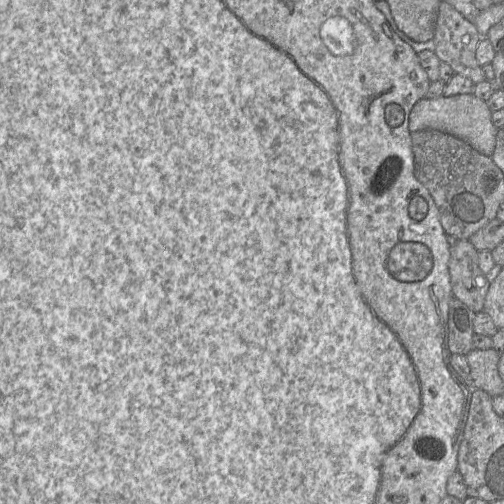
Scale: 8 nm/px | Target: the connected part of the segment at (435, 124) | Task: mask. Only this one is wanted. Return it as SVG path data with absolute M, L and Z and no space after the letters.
M457 94L450 97L422 98L415 103L410 112L409 131L426 129L439 130L455 136L486 156L492 156L498 129L492 123L492 112L487 103L474 94Z

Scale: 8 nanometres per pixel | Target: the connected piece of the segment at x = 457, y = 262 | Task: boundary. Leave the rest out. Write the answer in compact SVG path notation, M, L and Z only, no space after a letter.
M458 240L450 247L449 273L454 298L473 312L483 310L491 275L482 272L478 265L478 250L470 240Z

